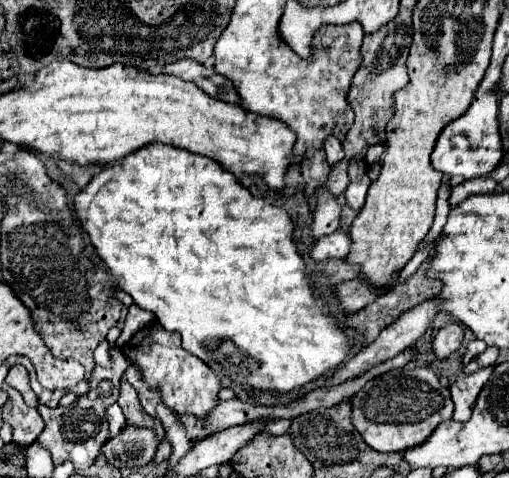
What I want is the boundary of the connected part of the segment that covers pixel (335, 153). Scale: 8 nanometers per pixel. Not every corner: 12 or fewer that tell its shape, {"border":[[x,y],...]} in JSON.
{"border":[[328,136],[324,142],[328,166],[344,158],[342,144]]}

